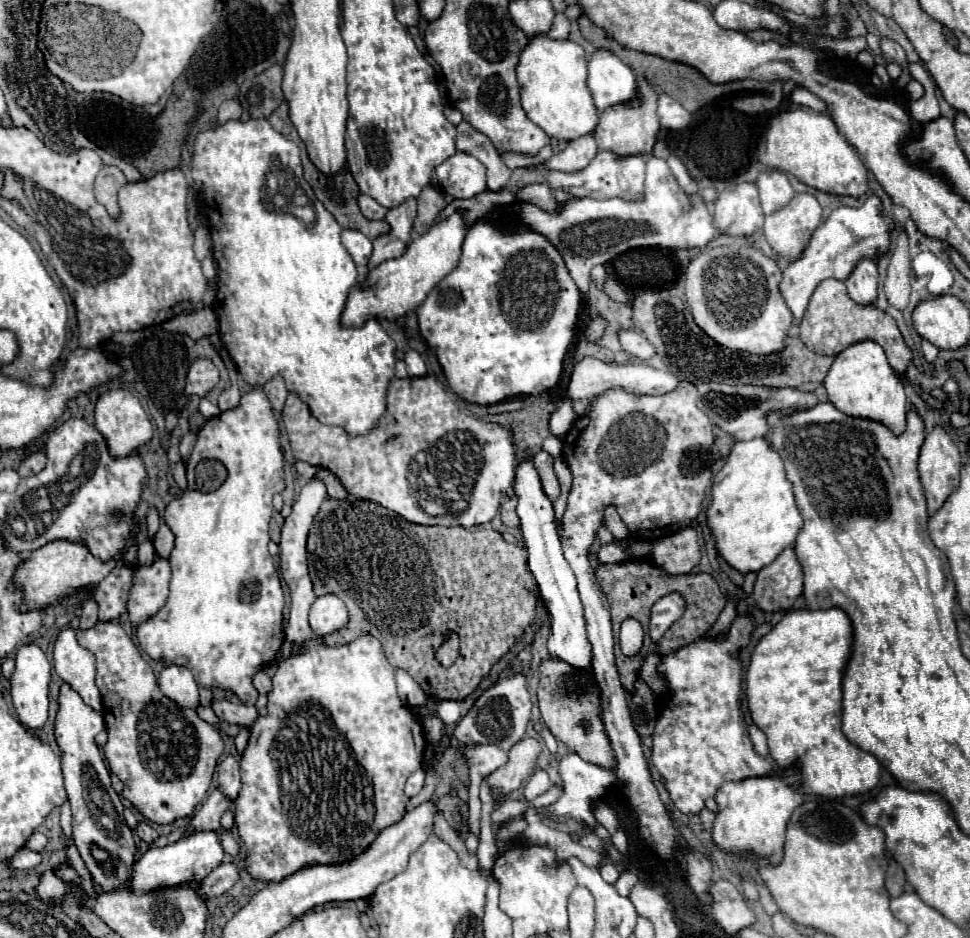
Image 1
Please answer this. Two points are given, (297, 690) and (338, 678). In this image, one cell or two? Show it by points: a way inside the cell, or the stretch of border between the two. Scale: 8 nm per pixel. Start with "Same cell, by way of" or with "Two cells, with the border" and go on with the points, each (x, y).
Same cell, by way of (307, 692)

